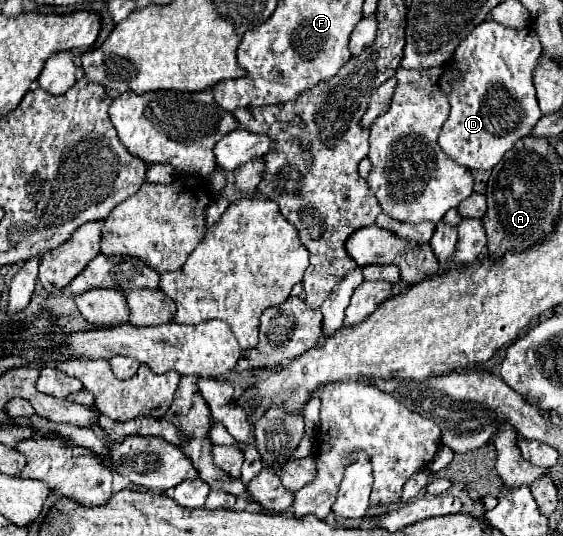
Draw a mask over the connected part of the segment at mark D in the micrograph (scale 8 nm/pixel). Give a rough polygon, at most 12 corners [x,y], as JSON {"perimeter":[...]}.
{"perimeter":[[486,18],[454,52],[438,146],[492,170],[542,118],[532,28]]}

